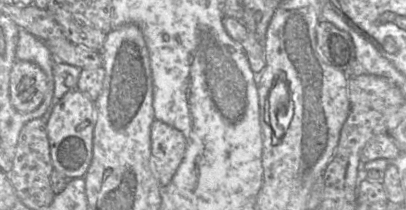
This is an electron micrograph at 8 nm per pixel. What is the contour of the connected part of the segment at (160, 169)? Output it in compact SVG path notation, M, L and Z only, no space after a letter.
M155 119L151 124L151 170L161 187L168 185L183 161L186 139L178 129Z

